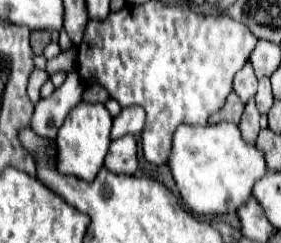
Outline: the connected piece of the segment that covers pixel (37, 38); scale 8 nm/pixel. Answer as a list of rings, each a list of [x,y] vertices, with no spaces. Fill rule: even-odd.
[[[33,31],[31,33],[31,47],[33,47],[33,51],[37,53],[37,55],[41,55],[43,53],[43,49],[45,49],[45,45],[51,41],[51,33],[49,31]]]

